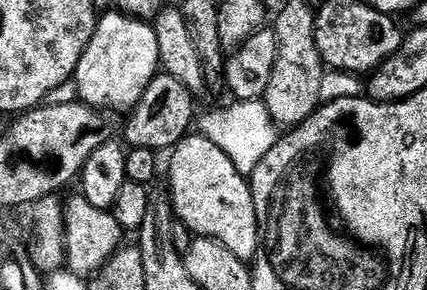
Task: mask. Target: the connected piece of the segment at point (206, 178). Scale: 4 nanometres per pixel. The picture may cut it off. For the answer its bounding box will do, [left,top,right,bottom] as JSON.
[166,132,260,263]

